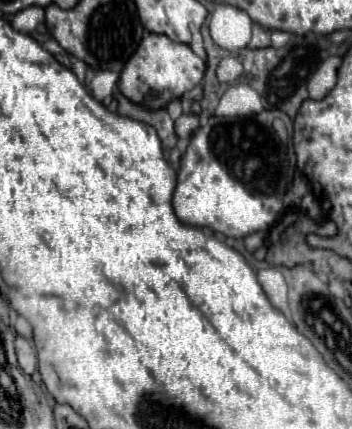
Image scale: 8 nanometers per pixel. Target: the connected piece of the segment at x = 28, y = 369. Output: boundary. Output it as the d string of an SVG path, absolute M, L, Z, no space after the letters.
M16 337L16 355L18 355L18 365L22 367L24 373L32 375L38 363L38 355L36 355L36 347L26 341L24 337Z

